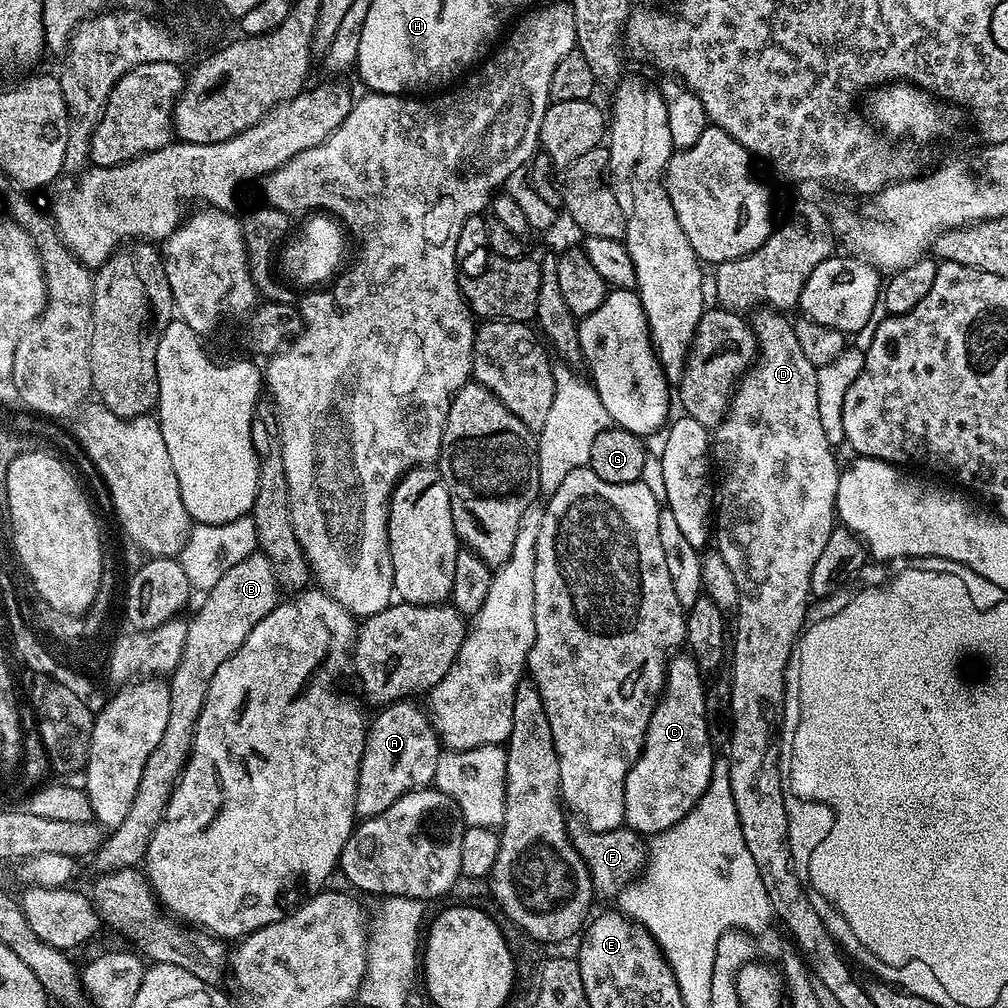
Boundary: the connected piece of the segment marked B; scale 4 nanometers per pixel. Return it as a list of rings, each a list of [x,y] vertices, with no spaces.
[[[255,551],[233,569],[226,570],[222,579],[203,593],[204,601],[200,609],[188,620],[186,646],[182,646],[182,658],[178,666],[170,673],[167,681],[170,694],[170,718],[166,722],[166,730],[162,733],[162,742],[154,746],[150,758],[146,758],[146,766],[142,770],[142,778],[138,782],[138,790],[134,794],[134,802],[130,802],[130,810],[126,818],[116,828],[107,833],[99,850],[94,853],[94,861],[101,873],[116,872],[119,868],[136,868],[143,861],[144,851],[152,837],[172,788],[188,761],[192,752],[192,735],[196,729],[198,714],[204,705],[206,690],[210,686],[210,678],[214,678],[214,670],[233,656],[246,642],[246,634],[266,618],[270,610],[278,603],[278,585],[269,560],[260,551]]]

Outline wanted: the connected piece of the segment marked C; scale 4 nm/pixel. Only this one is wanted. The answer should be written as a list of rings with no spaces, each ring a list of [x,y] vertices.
[[[691,654],[673,655],[664,671],[664,690],[656,702],[656,708],[650,714],[650,722],[646,726],[644,745],[634,762],[634,766],[626,774],[624,787],[624,824],[634,832],[651,838],[657,832],[674,826],[686,816],[702,798],[712,781],[712,744],[706,722],[706,680]]]

